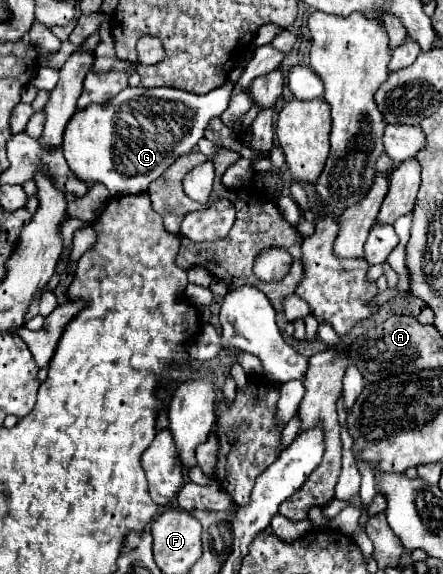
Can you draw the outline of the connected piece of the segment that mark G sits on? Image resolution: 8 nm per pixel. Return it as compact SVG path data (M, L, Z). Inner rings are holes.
M226 82L200 96L176 88L128 86L106 104L90 104L78 110L66 126L62 150L68 166L82 182L102 182L112 196L142 194L176 158L192 152L208 122L228 108L232 88ZM170 126L176 130L172 132Z

